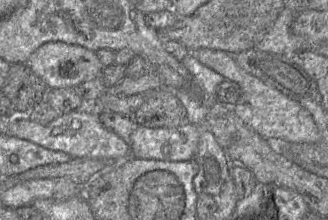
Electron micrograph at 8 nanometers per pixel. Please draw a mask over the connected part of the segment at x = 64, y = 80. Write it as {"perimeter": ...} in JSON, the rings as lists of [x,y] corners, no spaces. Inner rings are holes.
{"perimeter":[[[48,42],[35,50],[25,64],[48,89],[74,88],[102,71],[96,52],[64,42]]]}

